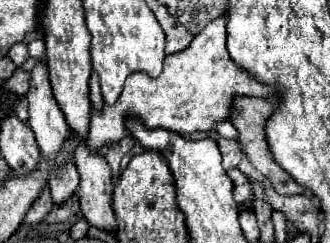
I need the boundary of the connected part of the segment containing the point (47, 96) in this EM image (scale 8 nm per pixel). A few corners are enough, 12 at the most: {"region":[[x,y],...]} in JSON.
{"region":[[47,64],[29,76],[29,126],[39,148],[69,136]]}

